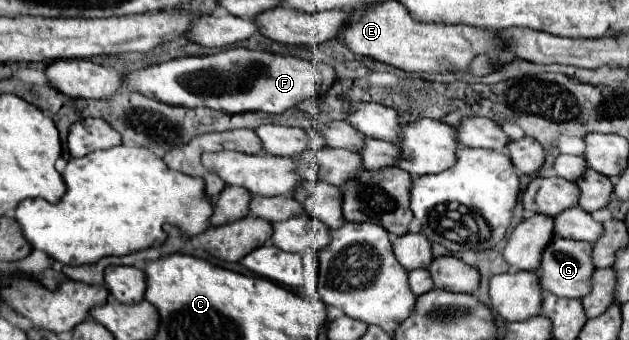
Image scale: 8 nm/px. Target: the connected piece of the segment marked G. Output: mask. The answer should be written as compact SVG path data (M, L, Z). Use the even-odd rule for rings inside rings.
M556 237L544 251L542 257L542 267L540 267L540 285L544 291L550 291L558 297L578 297L588 295L590 287L590 277L594 271L592 263L592 245L586 241L574 241L574 239L564 239Z

